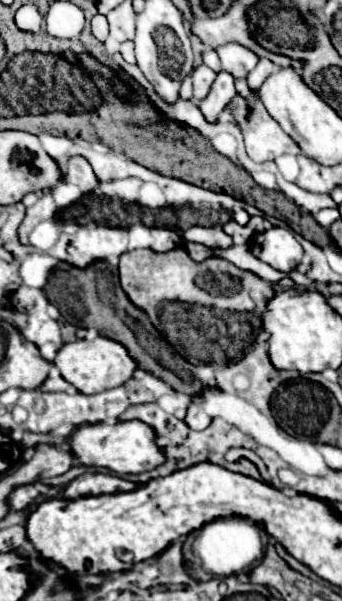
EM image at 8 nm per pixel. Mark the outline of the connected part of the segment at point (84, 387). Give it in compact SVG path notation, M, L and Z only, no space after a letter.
M96 333L86 339L78 339L74 343L62 345L62 349L56 353L54 365L60 369L62 377L84 395L94 395L94 393L102 393L102 391L120 387L138 369L136 361L128 355L128 351L120 343L100 337Z

